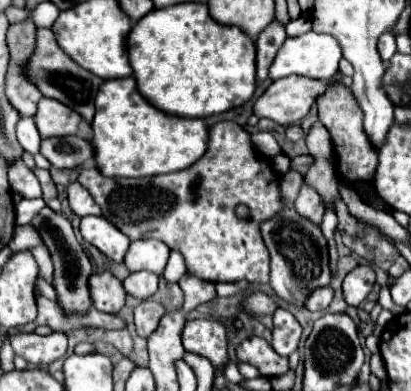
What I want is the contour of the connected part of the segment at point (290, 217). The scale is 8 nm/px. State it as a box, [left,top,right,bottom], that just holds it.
[262,169,330,307]

